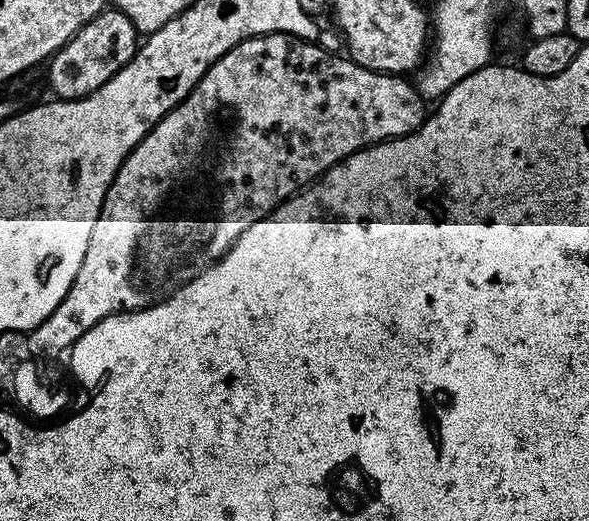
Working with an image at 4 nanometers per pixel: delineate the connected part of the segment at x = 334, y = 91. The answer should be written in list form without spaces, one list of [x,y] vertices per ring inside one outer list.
[[[274,32],[268,36],[254,36],[252,40],[242,40],[233,50],[229,50],[203,75],[195,84],[195,89],[186,96],[172,112],[167,112],[155,125],[150,134],[144,138],[125,158],[125,162],[117,170],[109,190],[105,194],[105,202],[101,206],[101,214],[93,226],[93,234],[89,234],[89,247],[85,250],[85,258],[81,258],[81,270],[77,270],[77,278],[73,278],[73,286],[61,298],[61,302],[36,328],[31,329],[26,337],[27,344],[34,355],[39,358],[59,358],[70,350],[97,322],[114,316],[116,312],[136,312],[139,308],[147,308],[150,304],[158,304],[167,299],[171,293],[185,286],[193,278],[197,278],[209,265],[219,260],[253,226],[253,222],[270,216],[284,200],[290,200],[297,192],[315,183],[323,173],[329,171],[334,164],[340,164],[355,152],[379,144],[382,140],[395,140],[399,136],[408,136],[416,132],[425,119],[423,112],[424,97],[410,79],[399,74],[374,72],[362,68],[346,55],[338,56],[335,52],[326,52],[322,43],[302,40],[284,32]]]

